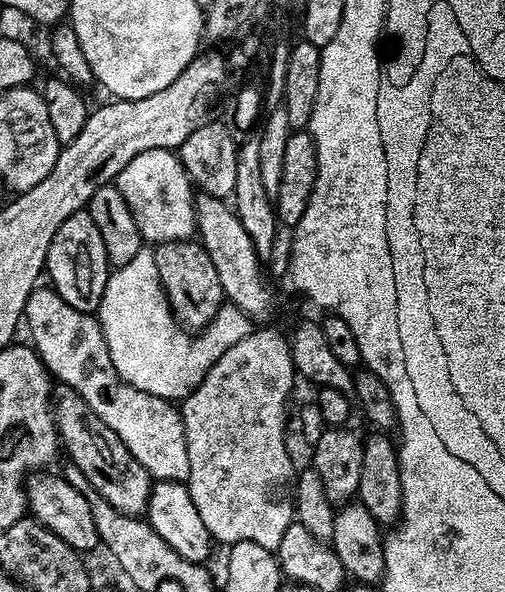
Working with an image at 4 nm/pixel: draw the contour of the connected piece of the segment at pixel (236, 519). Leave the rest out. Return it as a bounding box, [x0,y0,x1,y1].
[180,327,296,552]

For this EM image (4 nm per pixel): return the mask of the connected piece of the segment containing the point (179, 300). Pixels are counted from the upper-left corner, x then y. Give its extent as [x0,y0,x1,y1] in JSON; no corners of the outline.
[155,239,226,330]

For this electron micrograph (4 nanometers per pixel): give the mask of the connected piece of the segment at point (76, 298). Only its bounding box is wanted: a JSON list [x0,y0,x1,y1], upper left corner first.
[46,210,110,314]

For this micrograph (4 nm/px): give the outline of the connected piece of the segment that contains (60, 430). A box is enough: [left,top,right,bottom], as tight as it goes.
[51,383,154,517]

